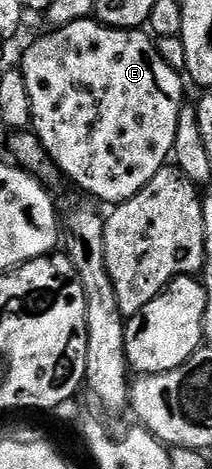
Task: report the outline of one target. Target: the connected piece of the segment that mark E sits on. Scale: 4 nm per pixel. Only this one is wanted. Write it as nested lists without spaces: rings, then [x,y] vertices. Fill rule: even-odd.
[[[96,18],[76,19],[67,25],[50,30],[50,35],[41,35],[25,51],[21,59],[19,70],[23,81],[26,82],[27,96],[30,97],[30,117],[32,119],[31,131],[37,135],[44,149],[56,164],[56,170],[73,183],[78,183],[89,195],[102,199],[108,205],[125,203],[131,197],[135,197],[159,173],[161,168],[170,162],[173,146],[175,145],[175,133],[179,129],[179,117],[181,108],[186,106],[185,83],[182,72],[164,60],[160,55],[160,49],[155,42],[154,36],[145,29],[122,29],[120,27],[106,27]]]

